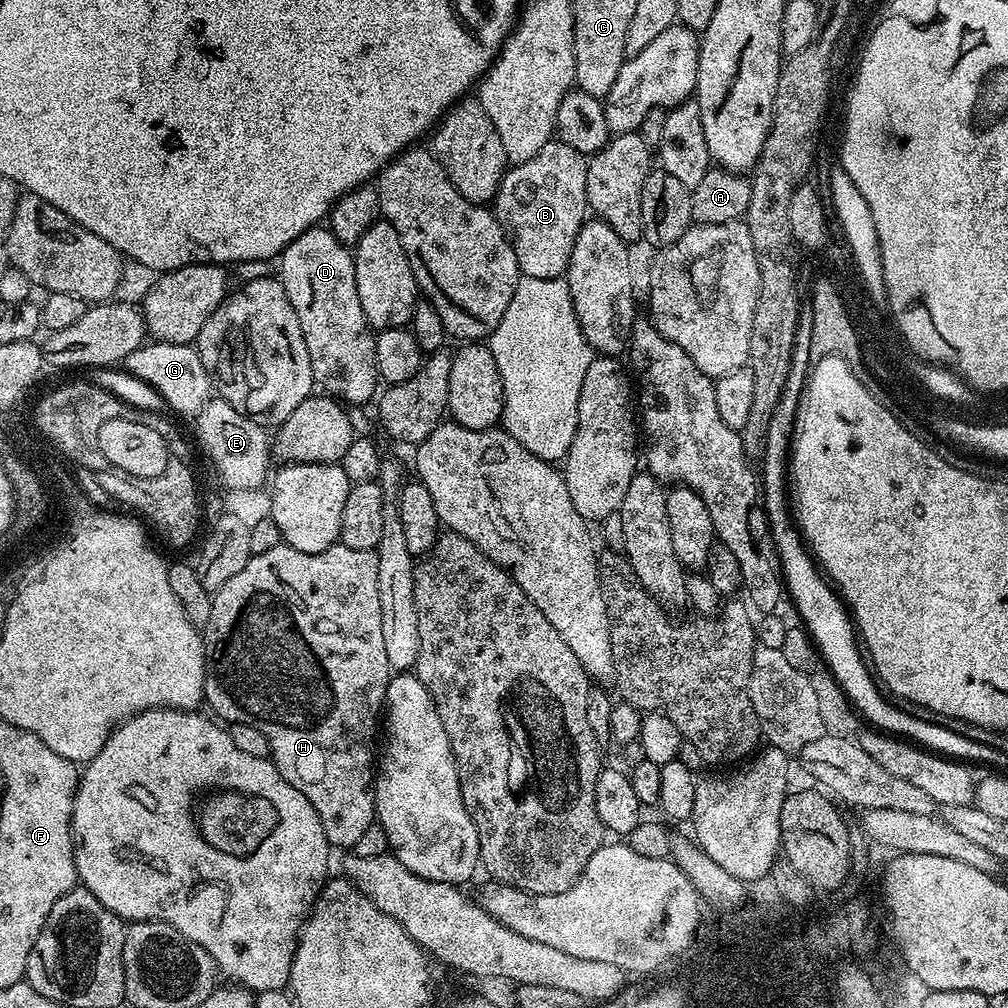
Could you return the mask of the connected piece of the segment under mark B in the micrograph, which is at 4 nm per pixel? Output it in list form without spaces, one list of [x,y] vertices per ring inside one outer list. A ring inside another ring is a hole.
[[[551,140],[534,158],[511,165],[504,173],[492,209],[508,233],[523,277],[559,279],[567,271],[574,242],[588,218],[587,169],[585,153]]]

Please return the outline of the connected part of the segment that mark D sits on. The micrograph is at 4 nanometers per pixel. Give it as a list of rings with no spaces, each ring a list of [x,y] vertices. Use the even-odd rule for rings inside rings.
[[[316,225],[304,231],[290,242],[281,252],[278,263],[280,273],[278,279],[290,298],[291,306],[298,315],[301,323],[303,338],[306,341],[306,350],[309,351],[313,381],[325,393],[346,403],[364,404],[374,394],[378,377],[374,362],[375,335],[368,325],[368,319],[362,313],[358,299],[357,279],[354,278],[353,253],[342,244],[331,229],[323,225]]]

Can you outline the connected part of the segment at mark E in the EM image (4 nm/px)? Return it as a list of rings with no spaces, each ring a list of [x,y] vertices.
[[[209,398],[200,411],[194,416],[196,421],[196,436],[200,439],[200,444],[204,447],[206,455],[212,459],[214,467],[220,471],[220,476],[225,480],[229,489],[249,488],[263,489],[266,481],[270,476],[270,468],[268,472],[268,452],[270,456],[270,436],[266,431],[263,423],[257,422],[251,416],[243,416],[238,414],[238,410],[234,410],[234,406],[230,406],[230,402],[219,398]]]

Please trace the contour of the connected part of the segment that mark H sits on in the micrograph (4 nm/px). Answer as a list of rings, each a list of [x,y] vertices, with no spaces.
[[[282,542],[278,546],[274,546],[274,550],[266,550],[266,554],[253,555],[246,562],[246,566],[242,566],[242,570],[238,570],[238,574],[234,574],[234,578],[230,578],[230,582],[226,582],[226,586],[219,588],[213,595],[210,622],[202,629],[202,639],[204,642],[204,700],[206,704],[209,704],[209,706],[217,712],[215,715],[219,717],[221,721],[228,720],[224,722],[227,722],[229,725],[245,724],[246,726],[254,726],[258,730],[262,730],[262,734],[266,734],[266,738],[268,739],[268,755],[273,766],[280,771],[282,778],[286,778],[286,782],[290,782],[290,786],[294,786],[294,790],[306,794],[310,806],[314,806],[314,810],[322,822],[329,845],[331,845],[333,849],[352,849],[354,842],[358,842],[359,836],[366,831],[366,826],[370,826],[376,820],[376,793],[374,791],[374,753],[378,748],[376,719],[378,719],[379,716],[381,719],[382,709],[384,708],[384,695],[388,689],[388,681],[390,679],[390,669],[386,662],[386,645],[382,643],[382,606],[378,602],[378,558],[376,557],[375,551],[354,550],[350,546],[337,542],[331,544],[326,550],[322,550],[318,554],[302,554],[302,550],[294,550],[290,545]]]

